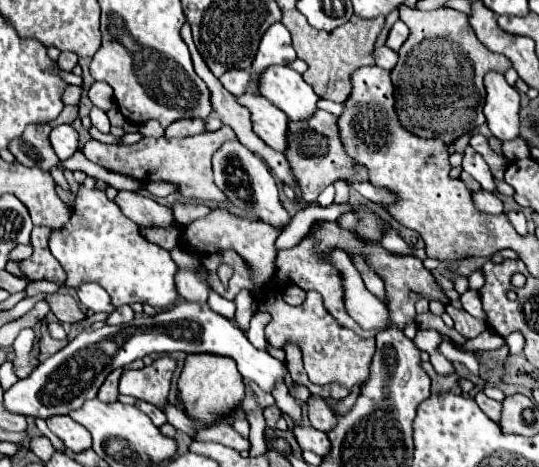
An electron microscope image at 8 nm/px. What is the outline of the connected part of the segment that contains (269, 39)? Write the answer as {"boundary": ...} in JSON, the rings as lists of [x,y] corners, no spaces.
{"boundary":[[[277,22],[261,38],[261,44],[259,44],[257,56],[253,60],[253,68],[251,68],[253,78],[251,78],[249,90],[253,94],[257,94],[257,76],[259,76],[259,72],[263,72],[271,64],[287,64],[291,58],[297,58],[293,46],[291,46],[291,34],[281,22]]]}

